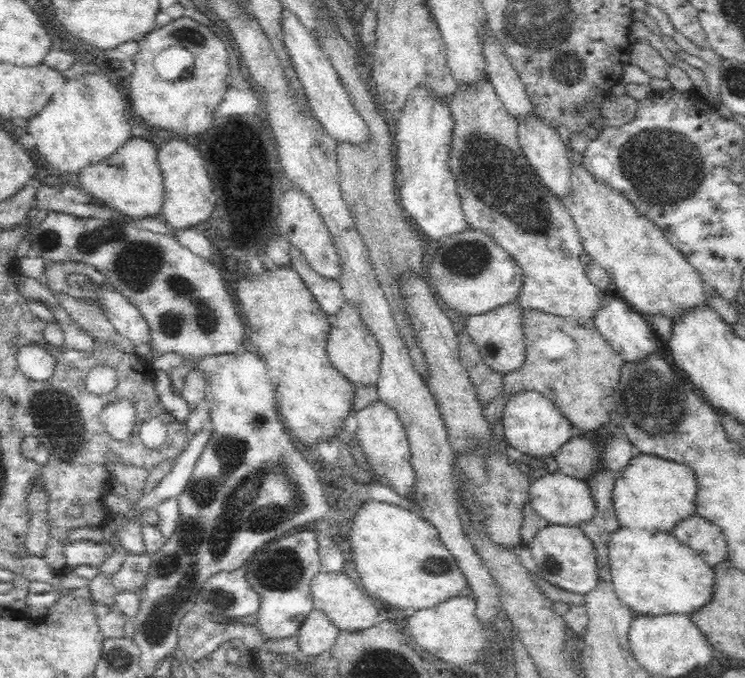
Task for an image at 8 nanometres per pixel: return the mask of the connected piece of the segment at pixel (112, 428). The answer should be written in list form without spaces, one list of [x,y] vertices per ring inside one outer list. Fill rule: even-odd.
[[[118,398],[100,412],[100,422],[112,440],[126,440],[136,424],[138,404],[132,398]]]

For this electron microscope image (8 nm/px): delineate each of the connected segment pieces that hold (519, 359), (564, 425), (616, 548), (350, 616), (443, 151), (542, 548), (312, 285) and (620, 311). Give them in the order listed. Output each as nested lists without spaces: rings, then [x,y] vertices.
[[[512,302],[512,304],[506,304],[502,308],[496,308],[494,312],[486,312],[482,316],[470,316],[466,320],[464,330],[460,332],[466,338],[470,338],[482,364],[498,374],[514,372],[524,362],[526,354],[524,354],[524,342],[522,342],[522,330],[520,330],[518,316],[520,316],[520,306],[516,302]]]
[[[502,388],[500,398],[504,402],[502,406],[502,426],[504,426],[504,440],[514,450],[526,454],[528,458],[540,458],[540,456],[552,456],[560,450],[562,444],[566,444],[572,438],[572,422],[568,422],[562,412],[554,406],[554,402],[544,396],[542,392],[530,388],[530,390],[512,390]]]
[[[618,526],[608,536],[610,578],[618,598],[636,614],[692,612],[710,600],[712,566],[672,532],[658,528]]]
[[[320,572],[320,574],[316,574],[314,580],[310,582],[310,598],[312,598],[312,610],[322,612],[330,624],[334,624],[336,628],[346,630],[346,632],[370,628],[380,620],[380,612],[378,612],[376,604],[344,572],[330,572],[330,574]]]
[[[414,90],[414,94],[408,98],[408,104],[398,112],[398,128],[394,132],[394,142],[396,142],[396,152],[394,152],[394,186],[398,188],[400,200],[398,204],[402,206],[402,214],[410,218],[410,222],[416,224],[416,228],[422,232],[424,238],[428,240],[444,240],[446,236],[456,236],[458,232],[466,232],[468,224],[464,220],[464,214],[460,210],[460,200],[456,196],[456,182],[450,176],[448,170],[448,144],[452,136],[452,118],[448,108],[442,106],[442,98],[438,102],[432,102],[432,96],[428,90]]]
[[[546,524],[544,528],[540,528],[538,532],[532,534],[532,538],[528,540],[526,548],[530,550],[538,574],[544,578],[544,582],[554,584],[556,588],[564,588],[568,592],[578,592],[578,594],[586,594],[592,592],[594,584],[596,584],[596,554],[592,550],[590,540],[580,532],[578,526],[570,526],[570,524]]]
[[[290,248],[290,264],[292,268],[300,274],[304,286],[308,288],[310,296],[316,300],[316,304],[320,306],[320,310],[330,318],[330,316],[336,316],[338,310],[344,308],[344,302],[342,302],[342,292],[340,292],[340,284],[336,280],[330,280],[330,278],[324,278],[320,274],[316,274],[310,264],[306,262],[302,250],[298,248]]]
[[[606,292],[602,304],[592,312],[590,320],[594,324],[594,328],[598,328],[602,332],[602,336],[614,346],[614,350],[622,356],[624,362],[632,362],[642,358],[648,350],[656,348],[656,340],[654,334],[648,326],[648,322],[644,320],[646,316],[642,312],[638,312],[636,308],[632,308],[624,298],[620,298],[614,292]]]

